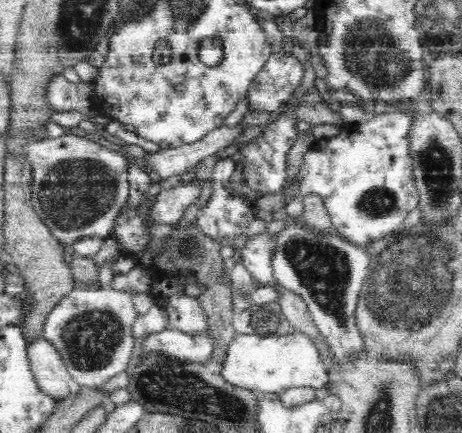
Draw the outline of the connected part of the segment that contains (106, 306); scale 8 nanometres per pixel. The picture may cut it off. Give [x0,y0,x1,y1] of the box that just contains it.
[45,285,138,389]

